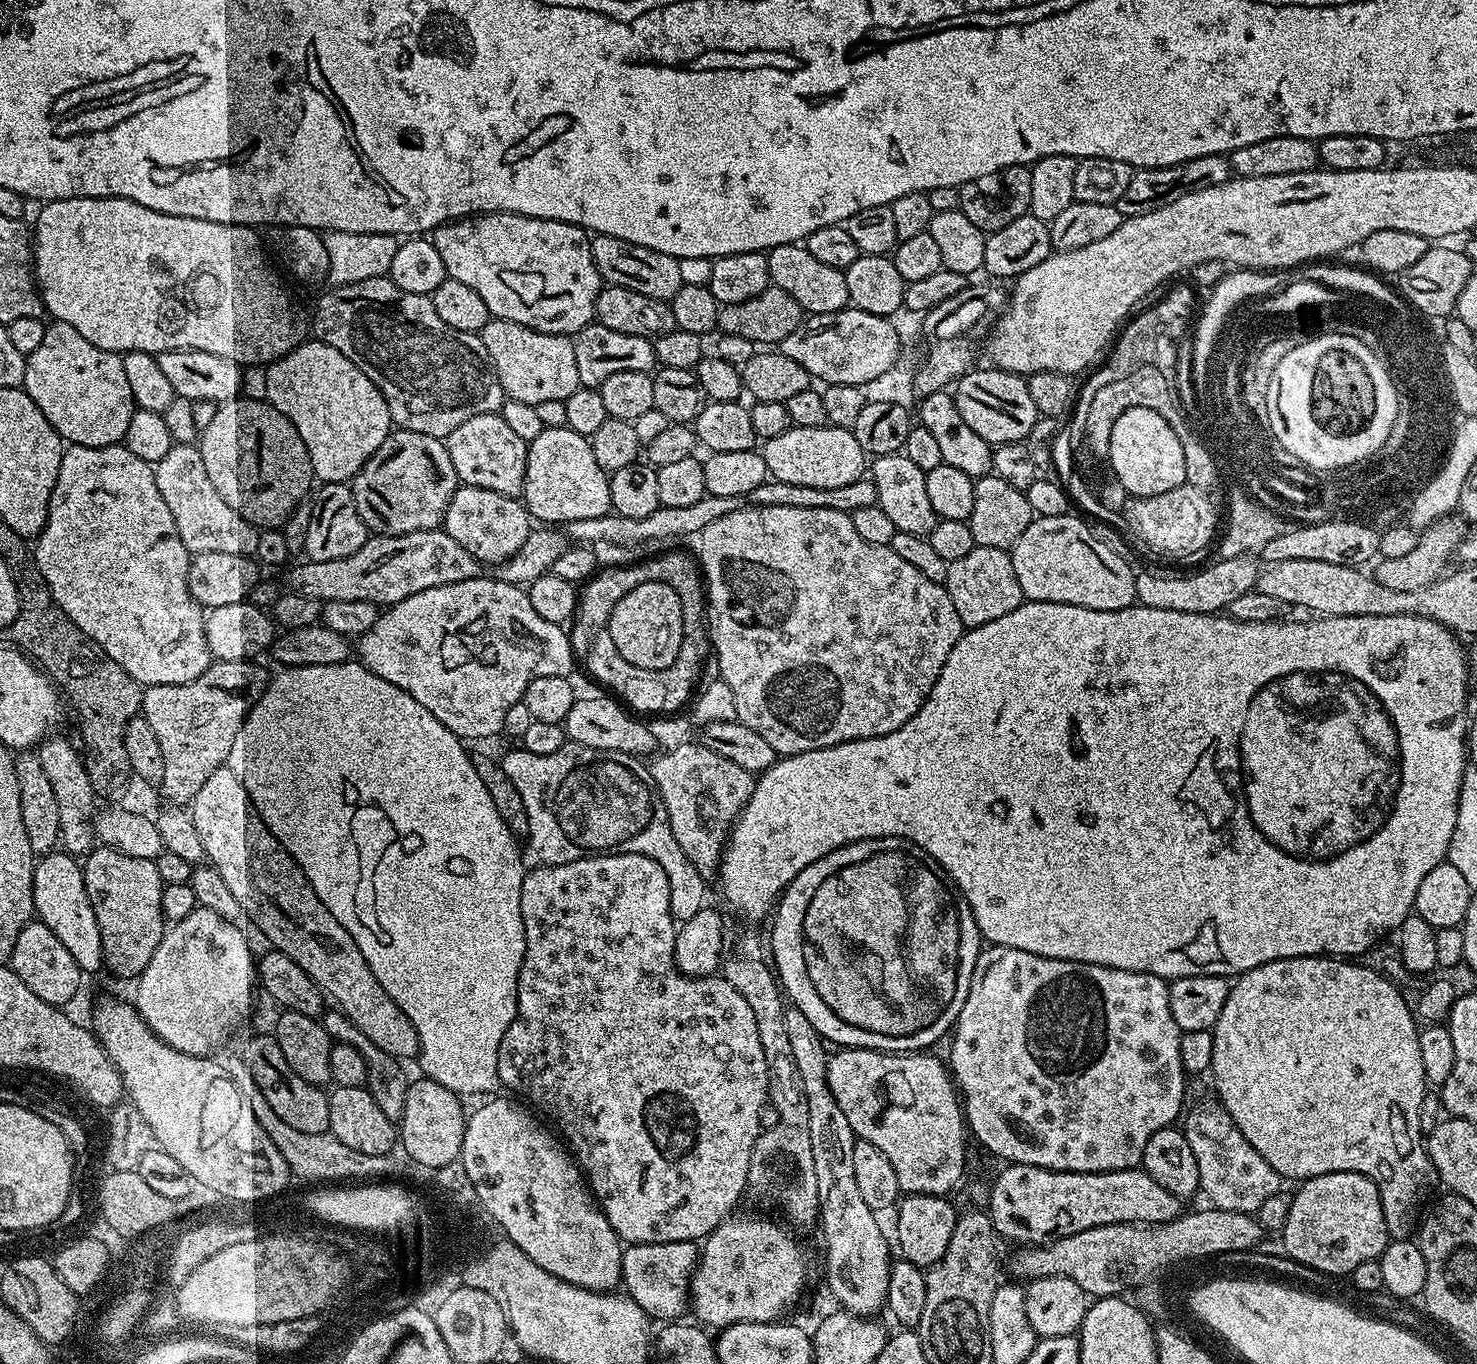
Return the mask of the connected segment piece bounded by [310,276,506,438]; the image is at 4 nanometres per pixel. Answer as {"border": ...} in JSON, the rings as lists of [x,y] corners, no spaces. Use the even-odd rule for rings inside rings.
{"border":[[[387,276],[366,278],[366,282],[341,284],[327,290],[329,292],[321,294],[312,312],[311,335],[323,344],[334,346],[338,354],[346,354],[346,358],[350,358],[350,362],[354,362],[354,366],[378,386],[397,429],[447,438],[466,422],[466,418],[499,413],[506,397],[498,374],[488,361],[486,346],[482,346],[477,333],[459,332],[446,326],[446,322],[438,318],[431,296],[406,294],[398,290]]]}

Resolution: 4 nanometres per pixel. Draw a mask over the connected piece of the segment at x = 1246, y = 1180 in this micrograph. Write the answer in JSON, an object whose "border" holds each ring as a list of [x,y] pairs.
{"border":[[[1209,1098],[1190,1108],[1187,1109],[1188,1117],[1187,1112],[1183,1117],[1182,1131],[1186,1142],[1190,1142],[1194,1162],[1198,1162],[1200,1192],[1208,1195],[1207,1203],[1211,1207],[1254,1214],[1266,1198],[1281,1191],[1282,1177],[1254,1146],[1250,1146],[1250,1142],[1246,1142],[1246,1134],[1238,1130],[1234,1118],[1230,1118],[1219,1100]]]}

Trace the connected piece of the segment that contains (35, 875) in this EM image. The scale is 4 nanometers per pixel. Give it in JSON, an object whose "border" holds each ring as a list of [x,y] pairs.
{"border":[[[53,850],[41,855],[35,861],[32,870],[32,889],[34,890],[34,906],[36,907],[35,915],[46,926],[50,926],[50,930],[54,930],[54,934],[58,934],[58,942],[62,942],[62,946],[66,946],[66,950],[70,950],[74,962],[78,962],[81,973],[101,971],[104,963],[102,934],[98,934],[98,918],[94,914],[90,898],[86,894],[84,870],[78,863],[77,857],[69,856],[63,850]]]}

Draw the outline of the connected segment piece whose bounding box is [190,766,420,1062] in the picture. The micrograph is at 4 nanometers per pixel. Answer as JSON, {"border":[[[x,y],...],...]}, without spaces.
{"border":[[[226,766],[214,770],[193,798],[190,811],[194,830],[198,830],[198,838],[202,838],[207,863],[222,874],[245,917],[252,919],[253,926],[272,943],[269,945],[298,962],[325,997],[331,1003],[333,1000],[336,1003],[333,1005],[358,1026],[378,1050],[386,1050],[386,1054],[401,1062],[407,1061],[407,1056],[415,1057],[420,1051],[418,1030],[414,1030],[406,1014],[398,1010],[394,998],[382,990],[382,982],[374,978],[374,970],[370,970],[366,958],[362,958],[358,942],[354,942],[346,926],[322,906],[298,862],[294,862],[278,838],[270,834],[238,774]]]}

